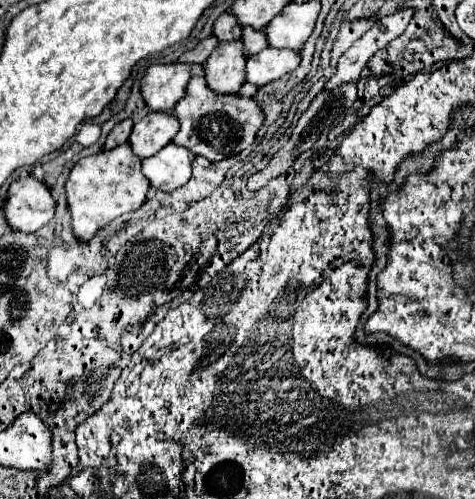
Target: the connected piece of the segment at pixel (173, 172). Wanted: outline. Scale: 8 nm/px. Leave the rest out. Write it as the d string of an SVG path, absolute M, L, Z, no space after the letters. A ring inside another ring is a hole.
M169 143L163 151L143 159L143 175L153 187L171 193L191 179L193 157L195 155L189 149Z

